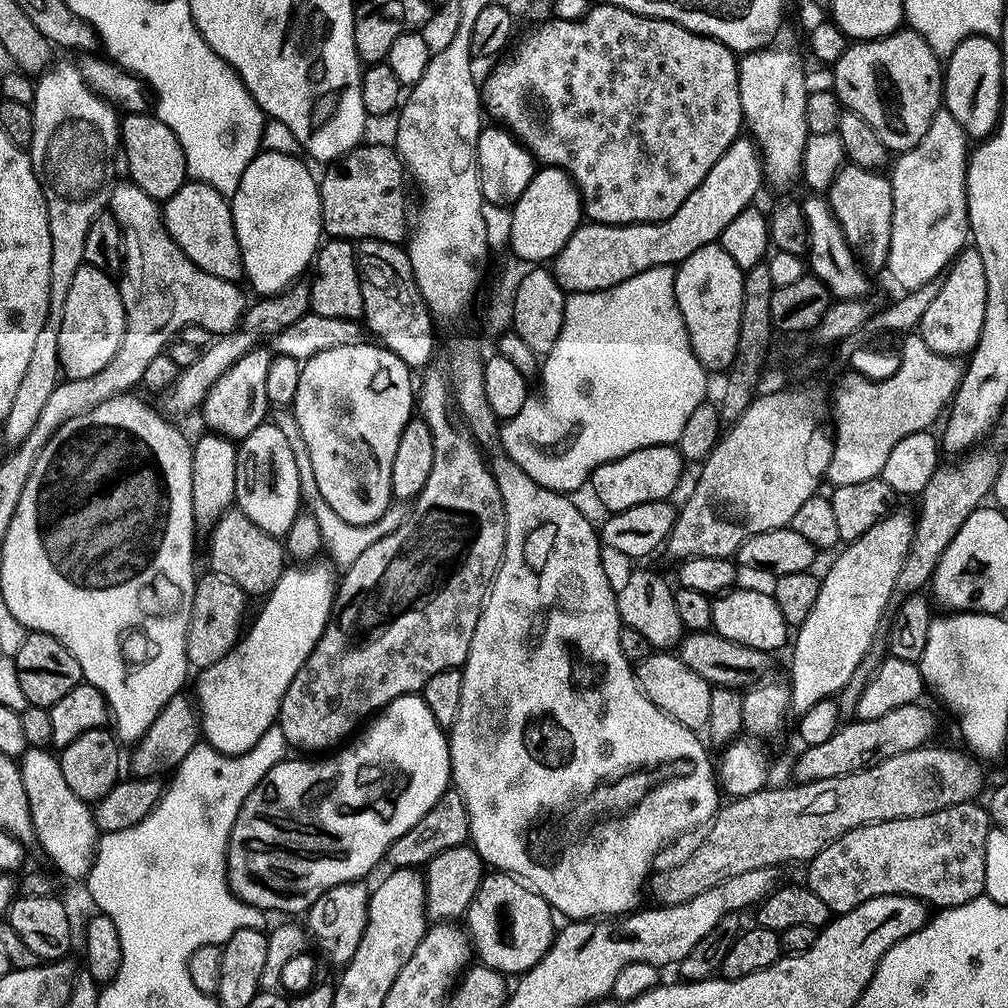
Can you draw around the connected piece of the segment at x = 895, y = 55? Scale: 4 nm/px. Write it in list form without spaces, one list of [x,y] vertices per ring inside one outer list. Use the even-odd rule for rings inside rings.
[[[901,30],[892,32],[889,36],[881,36],[878,40],[849,43],[846,54],[842,54],[842,58],[838,58],[838,62],[831,65],[830,72],[830,84],[841,105],[849,112],[862,114],[862,118],[866,118],[866,122],[874,126],[874,131],[878,138],[882,138],[889,153],[908,152],[918,146],[926,130],[930,130],[934,114],[941,111],[944,94],[942,60],[934,54],[934,50],[930,50],[926,38],[922,38],[917,32]]]

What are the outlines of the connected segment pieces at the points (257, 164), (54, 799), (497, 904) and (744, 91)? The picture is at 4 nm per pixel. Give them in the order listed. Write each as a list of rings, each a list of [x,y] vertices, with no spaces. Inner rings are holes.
[[[261,150],[246,166],[238,190],[230,198],[233,214],[233,226],[240,247],[243,279],[257,293],[257,297],[274,296],[284,291],[313,263],[314,257],[322,243],[322,225],[320,222],[320,190],[317,177],[300,161],[296,154],[282,154]]]
[[[27,747],[18,763],[27,802],[30,804],[37,845],[44,850],[60,873],[68,878],[85,879],[92,866],[100,837],[91,807],[78,799],[67,785],[59,759],[51,751]]]
[[[498,871],[485,875],[484,881],[478,886],[478,894],[474,894],[466,913],[466,931],[472,942],[475,959],[488,968],[495,968],[505,974],[529,972],[546,954],[546,950],[550,950],[552,939],[556,936],[558,924],[552,921],[552,916],[554,917],[554,910],[547,902],[515,876]]]
[[[769,46],[761,48],[759,52],[750,52],[739,57],[740,77],[738,78],[738,94],[742,98],[744,123],[752,140],[759,145],[763,157],[763,179],[768,184],[788,184],[791,180],[801,179],[803,166],[803,150],[810,135],[806,106],[810,86],[804,81],[804,64],[796,52],[788,48]]]

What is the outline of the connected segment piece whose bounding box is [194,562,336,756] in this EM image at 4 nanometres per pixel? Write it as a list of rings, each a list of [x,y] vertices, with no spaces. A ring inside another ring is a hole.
[[[304,564],[287,567],[279,582],[267,593],[267,600],[261,608],[250,630],[218,662],[201,669],[194,693],[201,721],[201,733],[205,743],[227,756],[241,756],[257,744],[262,734],[275,725],[279,719],[282,698],[289,689],[294,675],[305,664],[305,660],[316,648],[317,640],[331,619],[335,605],[336,576],[322,565]]]

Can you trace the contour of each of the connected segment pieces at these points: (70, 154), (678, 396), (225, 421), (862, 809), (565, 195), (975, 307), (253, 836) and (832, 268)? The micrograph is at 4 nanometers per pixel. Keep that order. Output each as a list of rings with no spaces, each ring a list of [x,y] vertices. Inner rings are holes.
[[[53,63],[48,71],[40,73],[35,81],[36,93],[31,102],[34,118],[34,134],[27,149],[32,160],[32,169],[38,178],[38,186],[46,202],[46,214],[50,222],[50,309],[53,313],[42,322],[42,331],[34,342],[34,354],[30,354],[30,366],[26,366],[26,374],[22,374],[22,383],[14,393],[14,402],[10,406],[10,414],[2,421],[4,436],[18,446],[34,430],[34,422],[38,422],[38,414],[42,414],[42,406],[50,394],[54,394],[56,385],[62,379],[60,359],[58,358],[58,334],[62,326],[59,313],[64,311],[66,294],[70,294],[70,285],[74,282],[74,274],[85,267],[84,251],[86,250],[86,234],[90,230],[90,222],[99,212],[108,206],[108,194],[112,191],[114,165],[112,159],[118,150],[118,112],[108,101],[100,97],[84,80],[79,67],[73,64]]]
[[[655,267],[646,269],[645,272],[638,273],[637,276],[632,276],[629,280],[622,281],[620,285],[613,288],[572,294],[565,299],[561,332],[558,334],[553,348],[543,357],[542,367],[538,373],[540,388],[544,391],[544,400],[527,399],[522,410],[508,418],[500,428],[500,436],[503,437],[503,440],[507,439],[502,440],[500,446],[504,451],[511,451],[516,459],[516,464],[522,466],[522,470],[526,470],[526,474],[530,474],[530,478],[534,478],[534,482],[538,482],[538,486],[546,486],[546,490],[555,492],[576,494],[572,492],[578,491],[583,484],[585,487],[589,483],[593,470],[599,464],[617,460],[634,450],[642,450],[659,444],[675,445],[682,434],[682,426],[686,426],[686,418],[690,418],[690,414],[694,414],[694,410],[698,410],[698,406],[705,403],[707,396],[704,395],[708,392],[709,373],[698,362],[698,358],[690,346],[688,331],[682,314],[678,310],[674,292],[675,281],[676,273],[671,267]]]
[[[257,346],[245,353],[216,382],[202,405],[202,413],[213,424],[215,431],[229,438],[251,437],[256,428],[265,423],[270,405],[266,398],[266,374],[270,371],[273,353]],[[268,351],[268,352],[267,352]]]
[[[925,746],[906,750],[906,754],[894,754],[894,758],[880,760],[869,768],[851,772],[842,778],[826,778],[809,784],[797,783],[796,788],[765,786],[749,796],[729,799],[707,825],[708,833],[689,852],[682,853],[677,864],[664,859],[659,861],[654,872],[656,889],[652,896],[656,900],[653,901],[660,906],[685,904],[690,898],[710,890],[710,886],[718,886],[732,876],[759,868],[785,866],[791,860],[810,862],[827,844],[863,824],[886,822],[894,818],[914,818],[922,814],[934,814],[955,804],[973,803],[977,799],[976,795],[984,788],[984,772],[975,764],[977,761],[971,755],[963,756],[952,748],[932,747]]]
[[[544,166],[536,170],[529,185],[511,205],[510,212],[512,221],[508,224],[508,244],[512,247],[511,255],[528,260],[533,266],[552,262],[582,223],[580,192],[571,176],[561,168]]]
[[[965,247],[952,261],[942,279],[942,288],[920,320],[918,334],[932,351],[953,358],[963,357],[976,347],[986,318],[986,270],[975,247]]]
[[[423,695],[399,696],[375,713],[371,723],[359,733],[360,740],[353,739],[351,743],[344,746],[349,746],[349,748],[341,747],[335,754],[328,754],[323,758],[300,758],[304,760],[285,758],[266,773],[262,782],[258,782],[258,786],[254,786],[254,790],[245,798],[244,804],[238,810],[238,818],[230,830],[228,839],[228,885],[232,887],[232,893],[237,898],[268,914],[271,912],[307,913],[310,905],[334,886],[349,884],[351,880],[363,881],[364,875],[376,863],[381,863],[385,859],[387,848],[396,841],[407,837],[431,813],[432,808],[449,790],[452,767],[450,766],[450,757],[448,757],[448,736],[445,729],[441,728],[440,723],[434,718],[434,714],[430,714],[430,706],[426,706]]]
[[[816,194],[809,196],[809,200],[804,200],[802,205],[805,222],[808,223],[806,264],[811,275],[819,278],[836,300],[859,300],[867,297],[869,295],[869,273],[865,271],[856,255],[850,250],[827,199]]]

